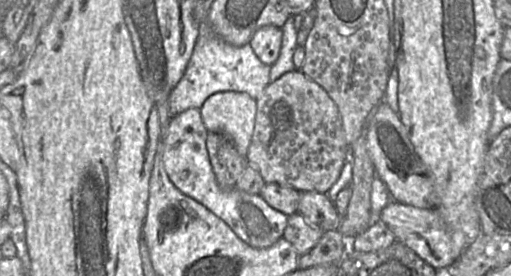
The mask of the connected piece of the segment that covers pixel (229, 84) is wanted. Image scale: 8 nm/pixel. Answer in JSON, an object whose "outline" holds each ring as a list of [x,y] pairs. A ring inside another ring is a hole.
{"outline":[[[207,20],[199,25],[199,37],[186,70],[169,96],[170,117],[189,108],[200,109],[213,94],[225,91],[246,93],[255,100],[270,83],[270,67],[260,61],[250,44],[231,45],[212,30]]]}

